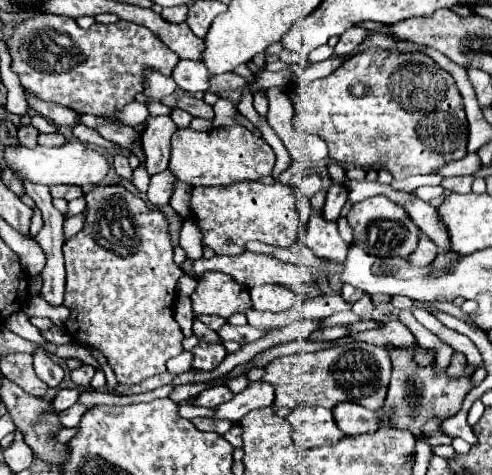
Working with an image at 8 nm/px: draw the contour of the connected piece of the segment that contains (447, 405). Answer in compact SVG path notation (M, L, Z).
M417 342L411 346L389 350L389 356L393 362L393 374L391 374L391 384L389 384L389 392L387 392L383 410L387 410L387 414L391 414L391 422L395 422L395 428L399 428L399 430L409 428L417 438L425 438L425 442L431 448L441 446L441 444L449 446L453 438L449 438L441 430L441 424L443 424L443 420L455 416L461 410L465 396L473 388L471 374L475 372L475 368L467 364L467 370L459 378L451 378L447 372L435 372L435 360L429 366L421 368L415 362L415 354L419 350L421 348Z

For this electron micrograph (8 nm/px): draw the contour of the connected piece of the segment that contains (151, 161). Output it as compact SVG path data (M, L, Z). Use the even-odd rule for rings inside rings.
M149 116L147 122L143 124L141 132L141 146L147 156L147 172L149 176L163 172L169 164L169 154L171 154L171 136L175 134L177 126L169 116Z

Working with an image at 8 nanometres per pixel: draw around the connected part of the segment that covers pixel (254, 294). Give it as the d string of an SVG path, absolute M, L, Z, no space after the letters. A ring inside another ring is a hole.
M265 284L259 288L251 290L251 300L253 300L253 308L255 310L269 310L269 312L283 312L289 306L293 306L295 302L299 302L299 298L283 288L283 286L275 286L275 284Z

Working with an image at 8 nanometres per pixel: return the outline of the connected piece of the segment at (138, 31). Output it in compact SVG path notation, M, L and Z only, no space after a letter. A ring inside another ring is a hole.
M37 14L13 26L11 36L7 38L7 50L11 56L11 70L19 76L21 84L31 90L35 96L57 102L65 108L75 110L77 114L115 114L125 104L135 100L135 94L145 90L145 70L152 68L164 75L171 75L179 62L179 56L163 46L149 28L139 26L135 22L119 20L115 24L99 24L95 22L89 30L77 26L75 20L51 14Z

